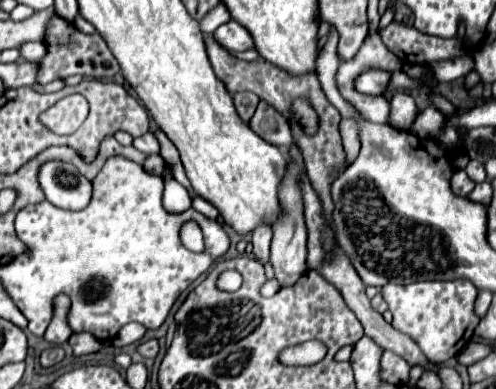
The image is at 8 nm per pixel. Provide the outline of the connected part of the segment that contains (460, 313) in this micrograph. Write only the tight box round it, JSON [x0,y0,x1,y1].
[382,278,480,362]

